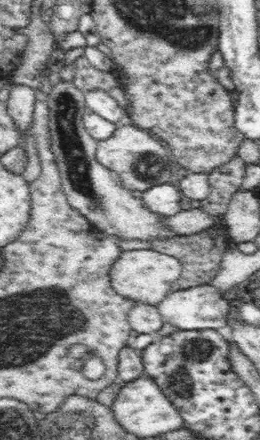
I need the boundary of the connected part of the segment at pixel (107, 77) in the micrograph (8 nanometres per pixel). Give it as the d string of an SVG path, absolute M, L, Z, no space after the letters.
M84 55L76 58L72 67L74 76L71 83L84 93L88 92L88 90L109 92L111 88L118 86L118 80L111 71L104 72L92 66Z

